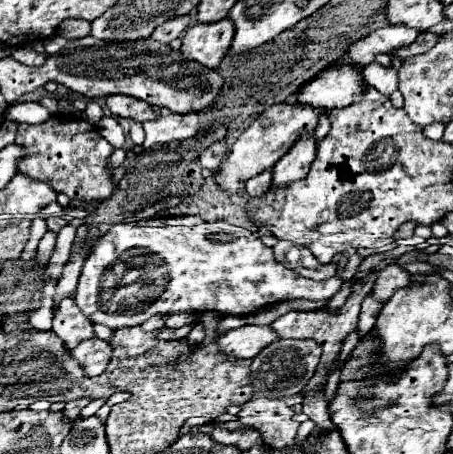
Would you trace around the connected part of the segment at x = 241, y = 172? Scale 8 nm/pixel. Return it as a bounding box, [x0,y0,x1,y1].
[216,105,320,195]

